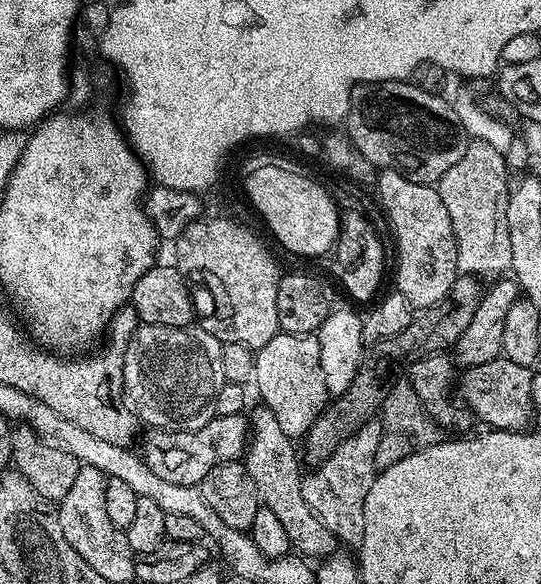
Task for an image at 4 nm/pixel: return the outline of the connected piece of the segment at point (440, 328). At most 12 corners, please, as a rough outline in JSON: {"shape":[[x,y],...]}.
{"shape":[[460,274],[443,300],[365,353],[306,433],[322,464],[381,413],[412,362],[453,349],[484,288]]}

